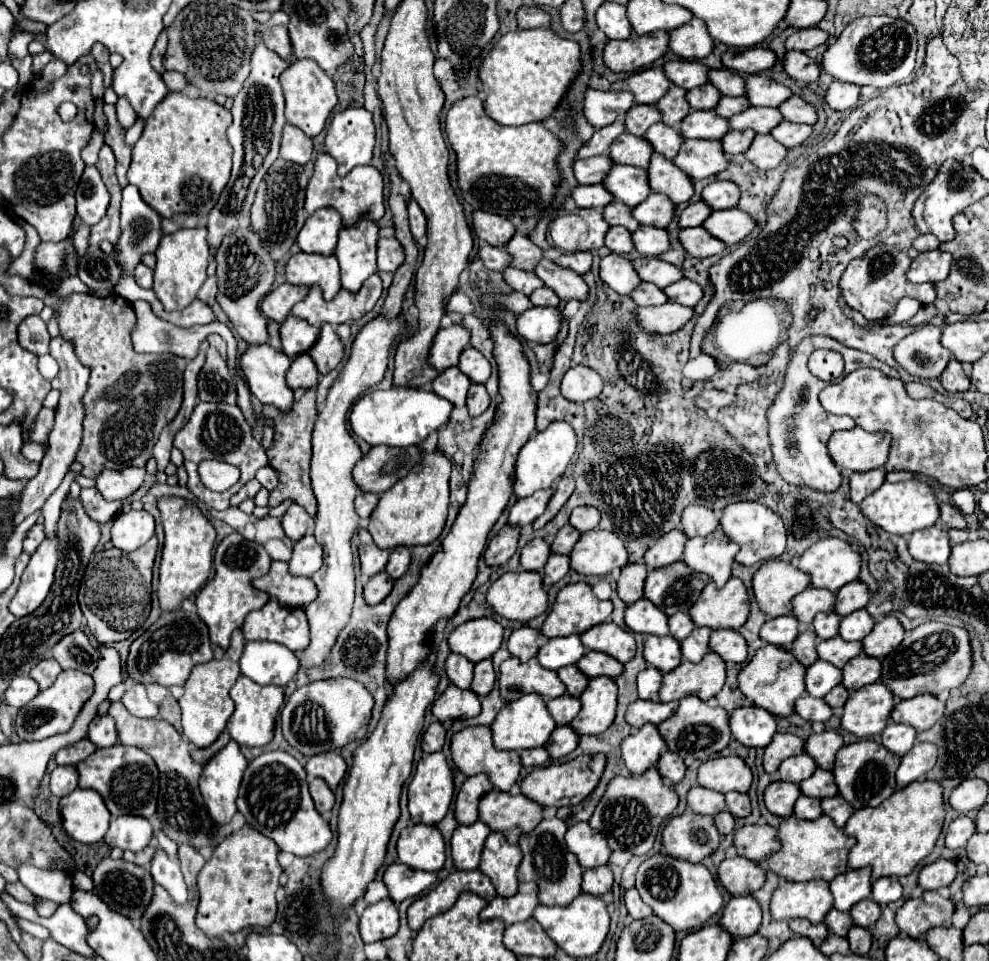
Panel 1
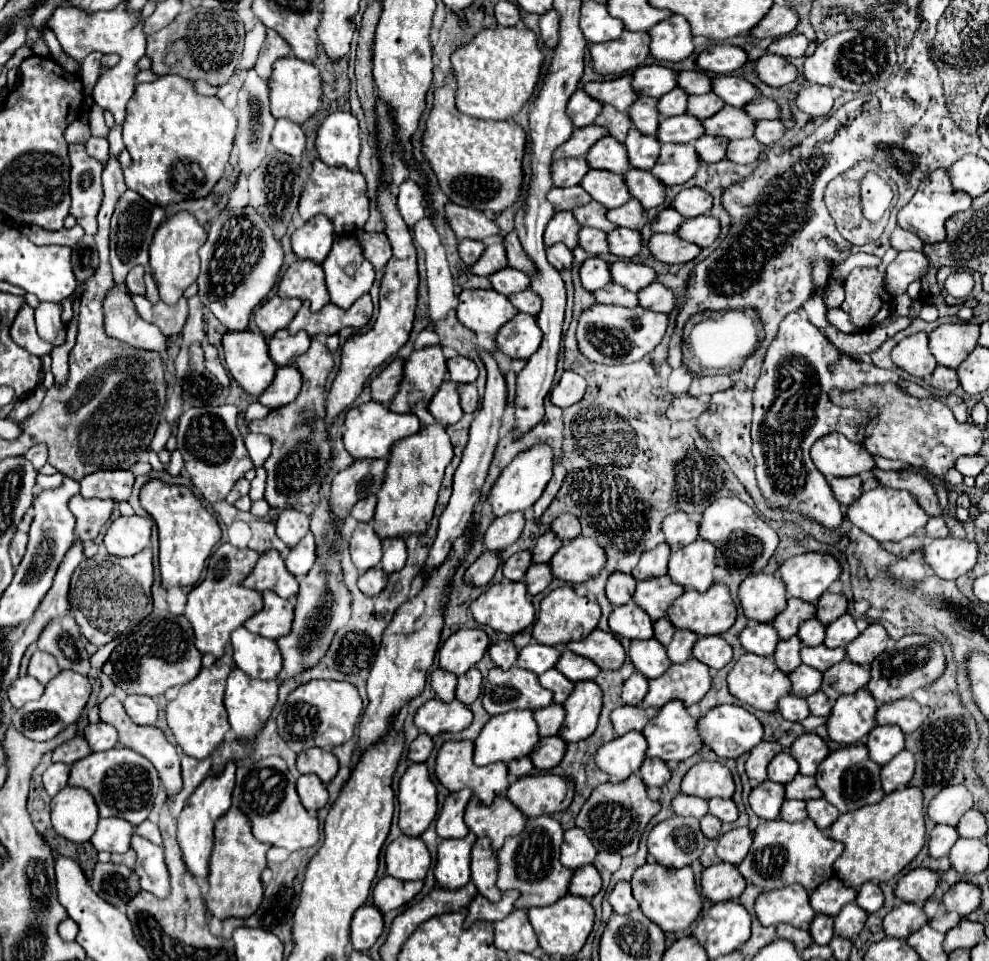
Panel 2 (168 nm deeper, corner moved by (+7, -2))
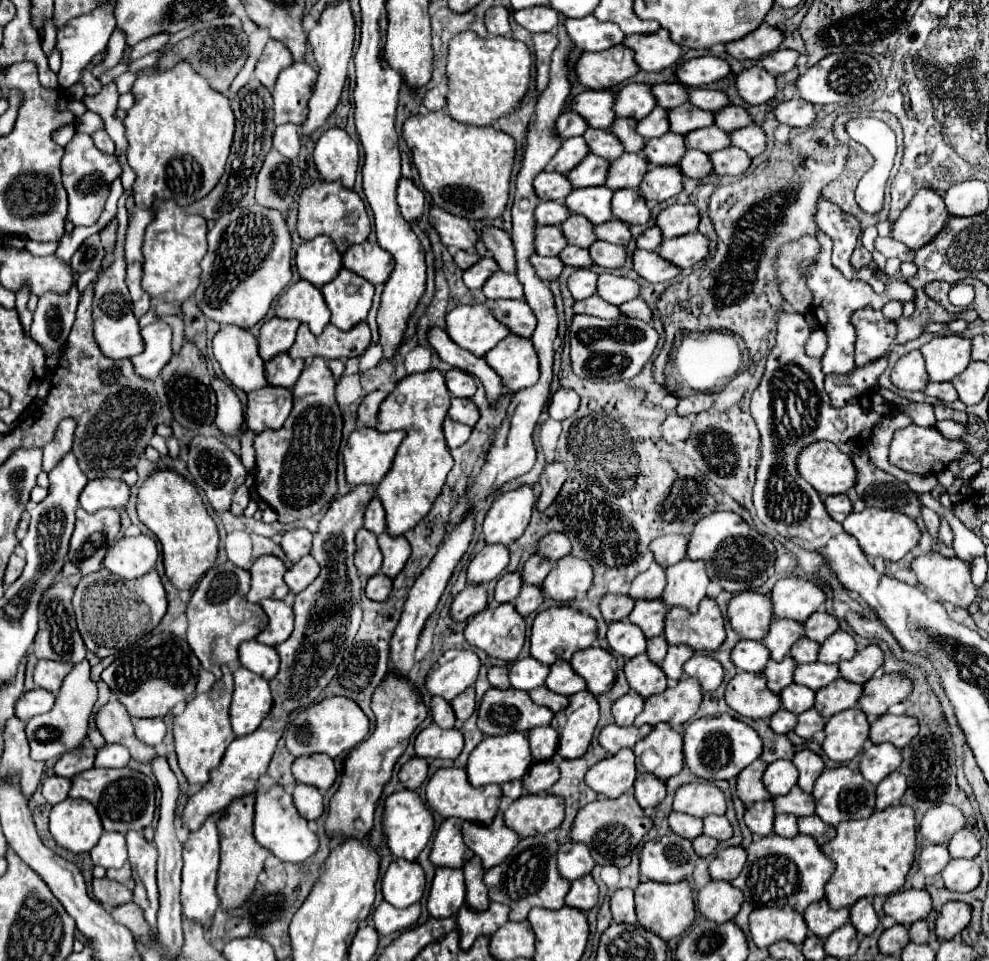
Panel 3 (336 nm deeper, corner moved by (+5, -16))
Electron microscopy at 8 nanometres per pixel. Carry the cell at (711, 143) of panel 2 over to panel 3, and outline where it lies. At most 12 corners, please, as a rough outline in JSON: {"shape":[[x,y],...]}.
{"shape":[[687,150],[679,168],[687,178],[711,172],[711,158],[699,150]]}

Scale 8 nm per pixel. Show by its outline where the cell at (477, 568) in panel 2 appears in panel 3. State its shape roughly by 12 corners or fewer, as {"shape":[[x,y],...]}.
{"shape":[[467,586],[451,602],[455,622],[487,608],[487,592]]}

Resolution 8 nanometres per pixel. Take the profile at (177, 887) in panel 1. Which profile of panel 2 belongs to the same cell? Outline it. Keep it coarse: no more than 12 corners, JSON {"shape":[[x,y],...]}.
{"shape":[[137,834],[135,872],[157,898],[171,892],[163,848]]}

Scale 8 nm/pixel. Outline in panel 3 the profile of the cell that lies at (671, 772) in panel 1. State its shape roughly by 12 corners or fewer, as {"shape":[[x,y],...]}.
{"shape":[[639,774],[633,796],[641,808],[665,798],[665,784],[651,774]]}

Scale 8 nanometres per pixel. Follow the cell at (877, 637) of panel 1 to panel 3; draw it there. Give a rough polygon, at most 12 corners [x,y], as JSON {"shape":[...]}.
{"shape":[[871,644],[839,664],[845,680],[865,684],[883,664],[883,652]]}

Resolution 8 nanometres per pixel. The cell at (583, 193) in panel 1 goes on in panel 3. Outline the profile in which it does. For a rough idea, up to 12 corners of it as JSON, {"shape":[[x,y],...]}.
{"shape":[[539,202],[537,224],[561,224],[571,212],[563,202]]}

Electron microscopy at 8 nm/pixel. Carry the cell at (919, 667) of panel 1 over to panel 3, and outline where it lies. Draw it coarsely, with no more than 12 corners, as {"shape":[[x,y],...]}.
{"shape":[[883,674],[863,684],[859,710],[869,720],[911,694],[911,680]]}

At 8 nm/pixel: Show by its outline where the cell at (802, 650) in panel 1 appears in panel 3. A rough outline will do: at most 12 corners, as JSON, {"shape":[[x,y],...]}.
{"shape":[[769,660],[763,670],[767,688],[779,694],[793,682],[795,662]]}

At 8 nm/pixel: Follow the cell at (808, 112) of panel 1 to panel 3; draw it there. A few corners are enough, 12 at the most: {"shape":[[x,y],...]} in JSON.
{"shape":[[727,104],[713,112],[715,126],[733,132],[751,124],[751,116]]}

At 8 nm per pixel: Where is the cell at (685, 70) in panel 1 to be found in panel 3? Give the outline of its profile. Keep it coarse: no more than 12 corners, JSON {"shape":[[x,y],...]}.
{"shape":[[627,84],[615,96],[619,118],[645,118],[655,106],[651,86]]}

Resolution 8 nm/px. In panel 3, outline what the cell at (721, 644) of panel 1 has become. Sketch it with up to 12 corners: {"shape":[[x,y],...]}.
{"shape":[[695,654],[683,672],[703,690],[723,682],[723,666],[711,656]]}

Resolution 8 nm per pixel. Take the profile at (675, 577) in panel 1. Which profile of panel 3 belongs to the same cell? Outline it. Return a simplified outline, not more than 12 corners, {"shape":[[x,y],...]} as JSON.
{"shape":[[639,600],[629,614],[647,638],[663,634],[667,610],[661,600]]}

